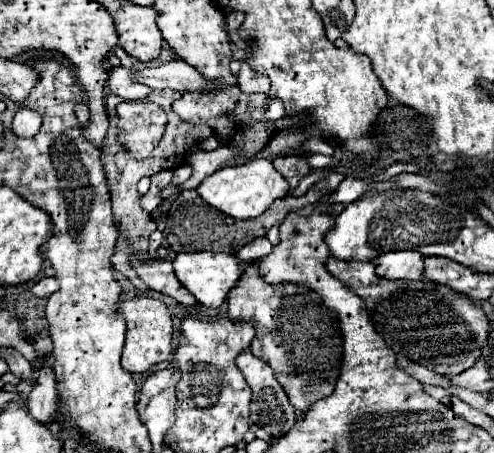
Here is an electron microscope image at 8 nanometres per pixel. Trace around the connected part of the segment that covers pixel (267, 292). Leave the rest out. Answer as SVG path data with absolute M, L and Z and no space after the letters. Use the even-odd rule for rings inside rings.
M252 262L242 272L234 290L228 292L227 301L230 318L254 324L256 336L250 344L250 352L272 366L296 416L306 414L316 400L334 392L342 368L342 332L338 314L330 310L314 290L302 294L278 294L278 286L266 284L258 274L258 262Z

